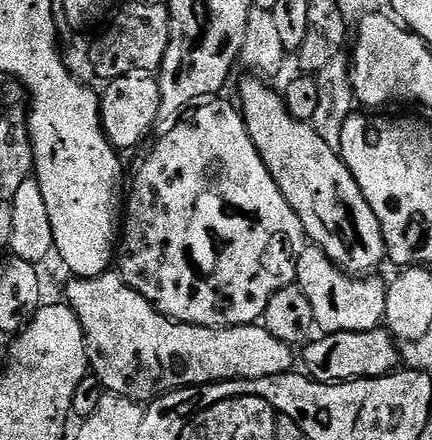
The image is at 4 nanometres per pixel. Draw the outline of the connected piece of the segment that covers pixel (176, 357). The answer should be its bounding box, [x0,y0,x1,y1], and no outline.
[66,270,295,404]

